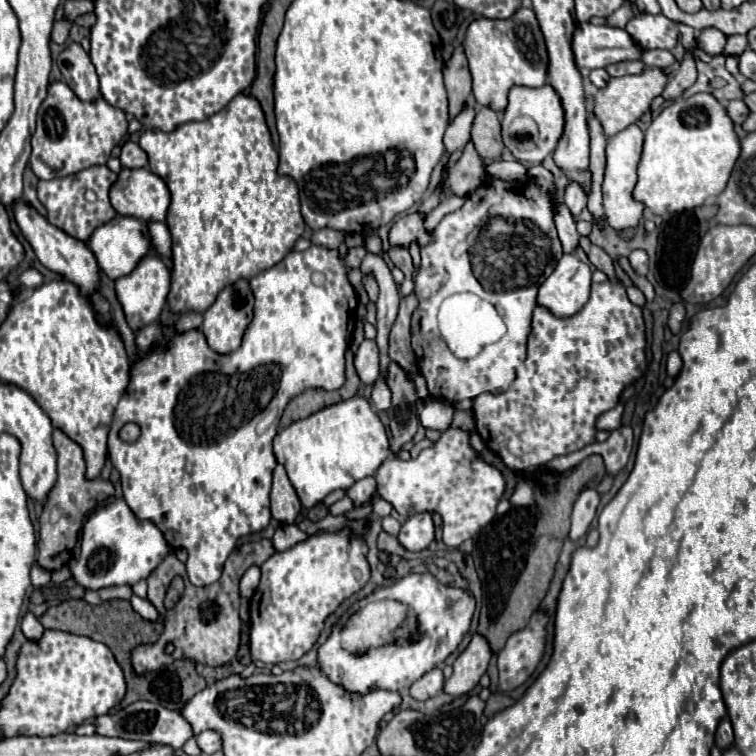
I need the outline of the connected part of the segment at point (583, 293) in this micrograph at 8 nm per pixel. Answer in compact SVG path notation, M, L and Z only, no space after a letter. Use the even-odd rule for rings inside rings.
M565 253L555 271L539 287L537 303L557 317L575 315L589 301L591 269L577 255Z

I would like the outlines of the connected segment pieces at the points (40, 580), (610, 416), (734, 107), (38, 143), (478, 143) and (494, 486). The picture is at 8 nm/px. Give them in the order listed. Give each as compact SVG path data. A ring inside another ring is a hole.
M35 564L31 568L31 582L35 588L43 588L51 582L51 572Z
M619 401L615 409L611 409L611 411L603 413L603 415L599 417L599 421L597 421L597 429L607 429L607 431L613 431L613 429L617 429L617 427L621 425L623 405L625 405L625 403L623 403L623 401Z
M729 101L727 103L727 113L735 121L735 125L741 125L749 117L749 107L745 105L745 101Z
M63 81L51 83L45 101L39 107L37 131L31 139L31 169L39 179L57 179L69 177L93 165L105 165L111 149L121 141L125 133L127 119L121 109L107 105L103 97L93 103L83 103Z
M481 107L481 111L475 115L471 139L473 139L475 149L481 159L501 157L501 153L505 149L503 139L501 139L501 121L493 109Z
M453 427L447 429L447 433L443 433L433 447L423 449L417 459L385 459L375 479L379 496L391 499L391 505L401 515L413 515L421 511L439 513L443 520L442 541L449 548L458 548L493 521L495 507L505 489L501 471L485 463L479 453L469 447L469 433Z

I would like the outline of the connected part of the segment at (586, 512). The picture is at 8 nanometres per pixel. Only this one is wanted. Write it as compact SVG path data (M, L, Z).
M583 489L571 513L571 531L569 531L571 539L579 539L587 533L591 521L595 519L597 505L599 505L599 493L595 489Z

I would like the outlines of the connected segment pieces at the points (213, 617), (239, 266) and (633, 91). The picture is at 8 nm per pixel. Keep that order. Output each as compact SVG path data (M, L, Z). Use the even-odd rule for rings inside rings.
M261 539L261 541L251 541L251 543L241 545L225 561L225 569L223 569L221 579L211 583L209 587L191 585L191 581L187 579L187 573L185 573L185 565L173 553L167 555L163 559L163 563L159 565L159 569L155 569L155 573L151 573L151 577L147 577L147 583L149 583L147 599L163 615L165 629L155 643L137 645L131 651L133 669L139 675L147 675L147 673L159 671L161 667L171 665L175 659L189 659L193 663L201 663L201 665L209 665L209 667L227 665L237 655L237 649L239 649L239 631L241 631L239 579L251 565L263 565L263 561L267 561L267 557L271 557L271 553L275 553L275 549L271 545L271 539ZM173 575L183 577L185 593L181 595L179 603L173 609L167 611L163 607L163 597L159 597L159 591L167 591L167 585L173 579ZM169 641L175 643L175 653L173 655L167 655L163 651L165 643L169 643Z
M239 93L225 109L209 119L181 123L169 133L145 129L139 145L149 155L149 171L159 175L171 191L167 227L173 237L173 281L169 291L169 307L173 313L183 309L203 313L213 305L225 285L243 277L251 279L271 269L301 237L305 221L299 211L297 185L291 177L277 175L279 155L267 129L263 109L253 95Z
M649 67L637 75L609 79L607 87L599 89L595 93L595 107L593 107L593 113L597 115L597 119L603 125L603 133L607 137L611 137L611 135L617 135L619 131L623 131L625 127L637 123L641 119L641 115L645 111L649 111L651 101L663 93L667 81L669 81L669 75L661 67Z

